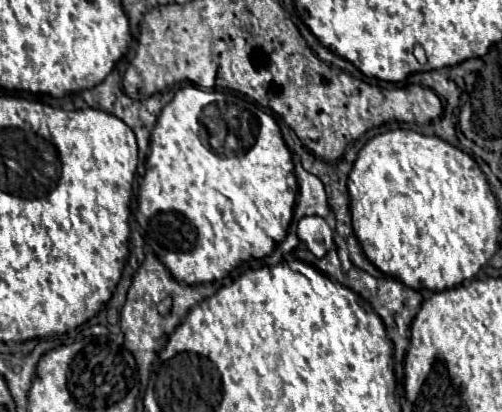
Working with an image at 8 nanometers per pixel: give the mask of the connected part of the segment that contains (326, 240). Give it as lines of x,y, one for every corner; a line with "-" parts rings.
305,217
305,219
301,219
297,235
315,257
323,257
329,249
335,247
333,231
325,223
325,219
321,219
321,217

